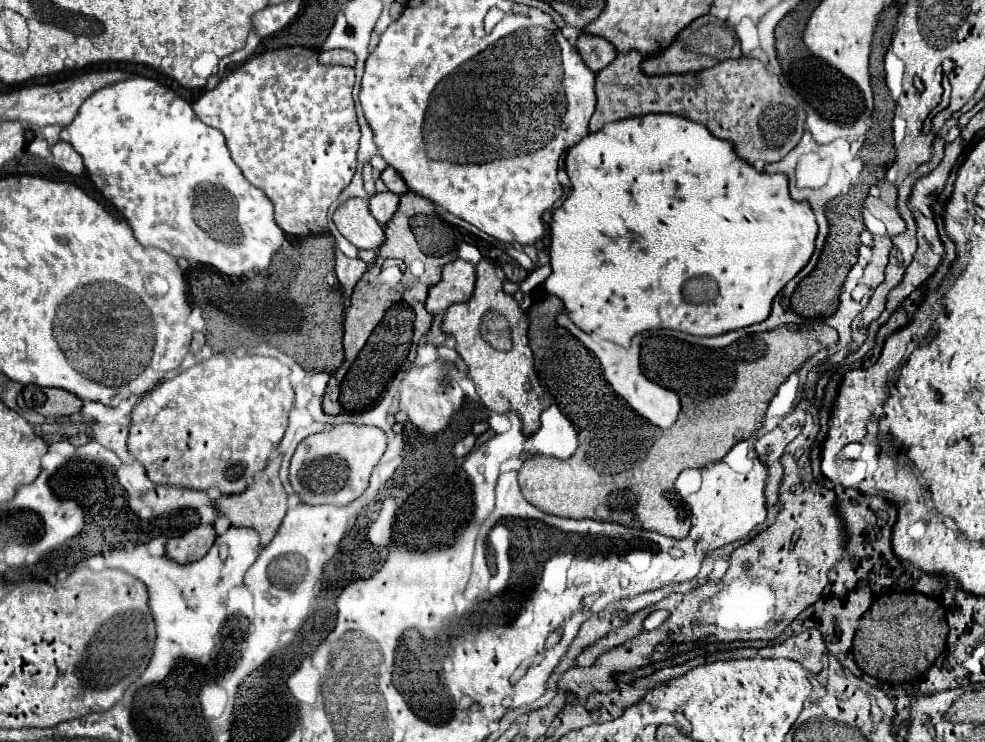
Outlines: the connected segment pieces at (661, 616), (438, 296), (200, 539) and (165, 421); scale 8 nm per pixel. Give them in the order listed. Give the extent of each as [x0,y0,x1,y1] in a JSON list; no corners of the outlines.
[[643,611,669,631],[427,259,475,335],[165,525,215,563],[129,353,295,495]]

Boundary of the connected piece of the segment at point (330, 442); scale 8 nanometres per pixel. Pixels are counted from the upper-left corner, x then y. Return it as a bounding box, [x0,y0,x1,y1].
[289,423,387,505]

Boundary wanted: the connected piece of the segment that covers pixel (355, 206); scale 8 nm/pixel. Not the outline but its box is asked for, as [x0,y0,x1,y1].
[333,199,385,249]

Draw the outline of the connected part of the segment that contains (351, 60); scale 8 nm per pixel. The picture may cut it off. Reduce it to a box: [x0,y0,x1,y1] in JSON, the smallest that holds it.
[319,49,357,67]

